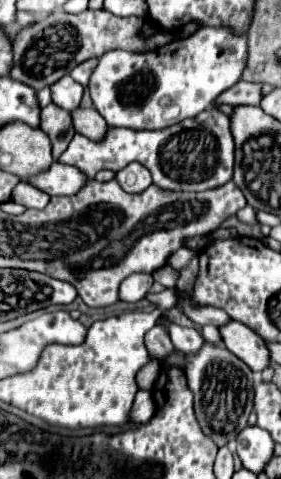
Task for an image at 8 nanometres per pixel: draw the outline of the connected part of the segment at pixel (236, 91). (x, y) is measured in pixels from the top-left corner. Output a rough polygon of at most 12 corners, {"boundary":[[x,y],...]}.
{"boundary":[[240,80],[216,102],[260,104],[262,84]]}

